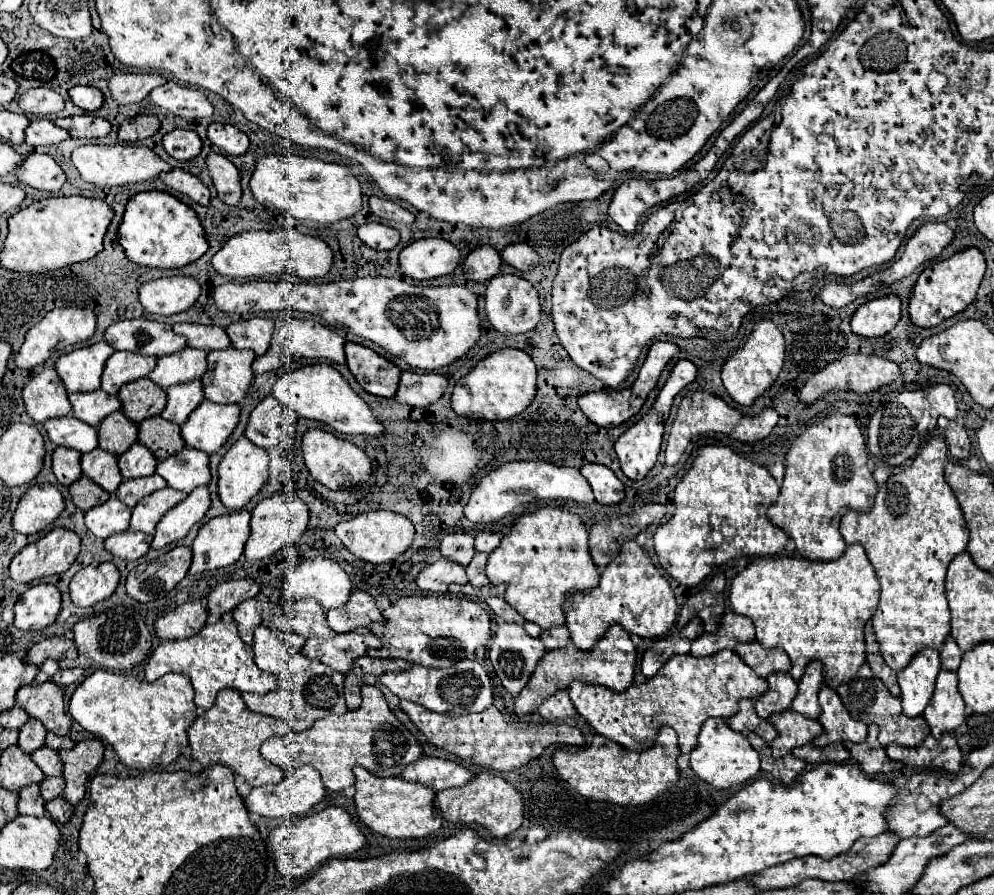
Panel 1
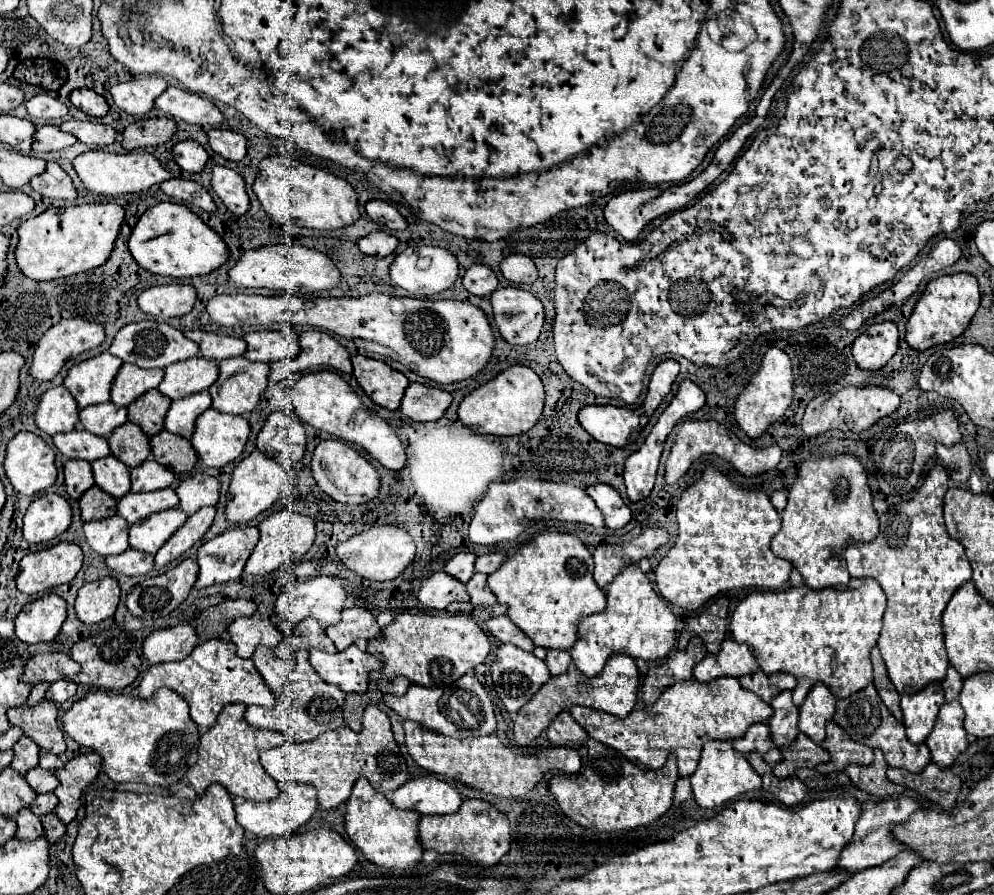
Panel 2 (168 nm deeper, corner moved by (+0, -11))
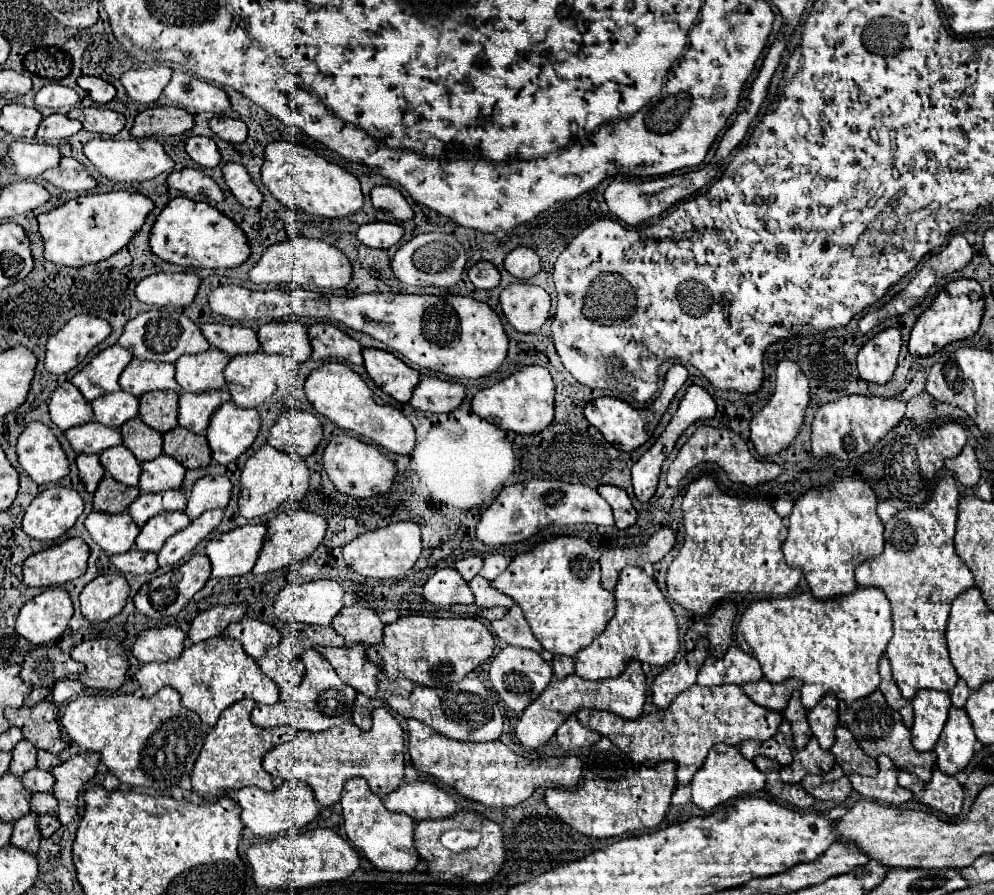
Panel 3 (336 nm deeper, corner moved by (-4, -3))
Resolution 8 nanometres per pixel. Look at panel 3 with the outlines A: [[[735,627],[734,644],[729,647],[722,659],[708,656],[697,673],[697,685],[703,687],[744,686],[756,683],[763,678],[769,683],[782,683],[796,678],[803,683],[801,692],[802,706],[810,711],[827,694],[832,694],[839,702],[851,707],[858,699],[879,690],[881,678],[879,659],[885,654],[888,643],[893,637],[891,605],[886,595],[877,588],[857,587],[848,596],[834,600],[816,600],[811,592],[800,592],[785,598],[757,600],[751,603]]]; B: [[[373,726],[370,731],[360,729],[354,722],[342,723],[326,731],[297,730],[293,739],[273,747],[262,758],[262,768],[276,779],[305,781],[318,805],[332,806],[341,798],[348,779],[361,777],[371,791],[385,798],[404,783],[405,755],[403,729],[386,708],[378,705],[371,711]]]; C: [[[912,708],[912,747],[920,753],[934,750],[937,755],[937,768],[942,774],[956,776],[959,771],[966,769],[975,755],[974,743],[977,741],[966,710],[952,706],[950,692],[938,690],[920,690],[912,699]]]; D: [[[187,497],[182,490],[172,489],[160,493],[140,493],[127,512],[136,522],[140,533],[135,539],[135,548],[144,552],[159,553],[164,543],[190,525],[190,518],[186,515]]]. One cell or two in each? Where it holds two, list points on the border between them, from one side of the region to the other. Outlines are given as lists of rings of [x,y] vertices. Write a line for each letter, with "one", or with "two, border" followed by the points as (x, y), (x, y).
A: two, border (734, 642), (759, 665), (763, 677)
B: one
C: two, border (951, 705), (942, 727), (934, 749)
D: two, border (184, 511), (170, 510), (157, 514), (152, 516), (140, 528)

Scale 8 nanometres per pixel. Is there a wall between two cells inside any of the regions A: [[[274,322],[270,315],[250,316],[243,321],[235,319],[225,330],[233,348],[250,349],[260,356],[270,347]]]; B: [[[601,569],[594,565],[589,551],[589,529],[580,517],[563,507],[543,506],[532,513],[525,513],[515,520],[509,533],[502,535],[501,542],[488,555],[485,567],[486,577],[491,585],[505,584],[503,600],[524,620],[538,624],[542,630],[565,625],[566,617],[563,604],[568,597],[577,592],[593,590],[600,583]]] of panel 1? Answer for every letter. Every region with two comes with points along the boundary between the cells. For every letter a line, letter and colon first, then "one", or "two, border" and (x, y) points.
A: one
B: one

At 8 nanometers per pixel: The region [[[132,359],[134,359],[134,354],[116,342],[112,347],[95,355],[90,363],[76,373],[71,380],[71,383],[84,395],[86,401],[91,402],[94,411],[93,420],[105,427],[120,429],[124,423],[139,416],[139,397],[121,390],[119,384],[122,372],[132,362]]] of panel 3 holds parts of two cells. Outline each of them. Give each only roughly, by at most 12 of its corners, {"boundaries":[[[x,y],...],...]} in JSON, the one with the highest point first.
{"boundaries":[[[116,342],[71,383],[87,402],[120,391],[134,354]],[[124,390],[91,401],[93,420],[122,428],[139,416],[139,397]]]}

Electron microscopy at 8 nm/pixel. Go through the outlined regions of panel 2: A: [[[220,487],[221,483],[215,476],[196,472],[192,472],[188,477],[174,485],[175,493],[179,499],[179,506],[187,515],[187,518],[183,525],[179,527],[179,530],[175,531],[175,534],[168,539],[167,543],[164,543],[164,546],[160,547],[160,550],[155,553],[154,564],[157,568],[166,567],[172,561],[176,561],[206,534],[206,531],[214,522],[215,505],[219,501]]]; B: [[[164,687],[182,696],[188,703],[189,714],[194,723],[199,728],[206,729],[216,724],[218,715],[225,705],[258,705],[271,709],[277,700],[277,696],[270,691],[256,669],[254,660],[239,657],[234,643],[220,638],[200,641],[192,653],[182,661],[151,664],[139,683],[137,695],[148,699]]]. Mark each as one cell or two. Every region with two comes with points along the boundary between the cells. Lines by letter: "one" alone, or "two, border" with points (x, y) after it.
A: two, border (214, 506), (204, 505), (187, 516)
B: one

